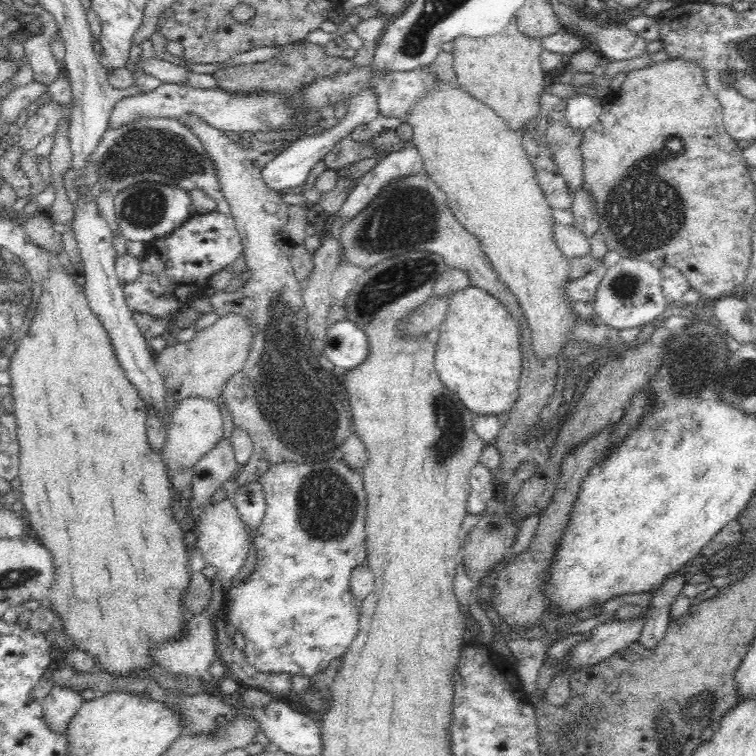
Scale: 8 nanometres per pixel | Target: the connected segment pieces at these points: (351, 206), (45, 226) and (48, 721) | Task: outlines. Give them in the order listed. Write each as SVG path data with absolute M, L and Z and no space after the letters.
M406 144L404 148L389 152L377 160L377 164L351 189L342 206L337 211L338 220L342 224L350 222L362 208L374 200L382 192L382 188L400 177L410 177L419 174L424 169L424 162L419 157L416 147Z
M46 214L24 217L25 234L31 242L49 250L51 254L58 255L64 250L64 246L61 234L57 233L53 226L54 222Z
M56 686L42 699L45 724L52 732L65 732L70 719L84 704L81 692L65 686Z

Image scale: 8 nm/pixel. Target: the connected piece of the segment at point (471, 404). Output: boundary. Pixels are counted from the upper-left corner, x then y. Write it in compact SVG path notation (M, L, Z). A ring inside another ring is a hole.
M467 286L449 298L446 318L439 326L436 370L442 382L476 414L509 411L519 397L521 330L510 310L489 292Z

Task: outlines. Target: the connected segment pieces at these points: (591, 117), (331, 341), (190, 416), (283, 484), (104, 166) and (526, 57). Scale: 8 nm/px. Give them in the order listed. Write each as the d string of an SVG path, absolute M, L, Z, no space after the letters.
M576 95L567 100L566 119L573 130L586 130L596 123L601 116L603 99Z
M350 320L336 322L327 327L328 346L324 347L324 355L329 364L334 364L339 370L352 370L370 354L368 337Z
M190 396L180 400L172 410L170 424L166 425L166 444L161 458L168 470L194 467L195 464L224 438L224 423L219 404L208 398Z
M335 454L328 460L318 462L308 462L304 464L282 463L270 466L268 472L262 474L259 483L262 485L264 496L266 497L266 509L264 517L256 528L255 551L258 562L254 571L242 584L232 584L226 590L222 611L228 622L235 626L243 634L246 642L246 648L243 650L247 662L260 672L270 672L272 674L286 672L292 677L300 675L303 677L312 677L318 672L322 672L332 661L343 657L350 644L353 644L354 637L357 635L359 627L359 603L351 595L350 578L354 568L360 565L366 565L366 512L367 512L367 494L363 485L363 473L350 468L338 454Z
M141 118L126 124L126 126L108 127L102 133L95 151L90 155L87 162L88 165L98 165L98 175L100 183L102 183L102 190L112 192L112 196L122 192L124 188L130 188L131 185L142 182L174 185L174 187L182 188L188 193L194 189L200 189L216 201L218 212L230 215L229 202L221 191L214 161L208 155L208 151L204 149L204 145L198 139L198 135L182 123L182 119Z
M512 17L502 32L495 34L495 36L478 39L458 36L452 42L454 42L453 66L458 84L473 98L494 110L498 116L506 121L508 128L519 132L526 130L526 124L530 120L534 121L541 112L540 98L544 93L544 86L546 86L545 72L542 70L539 58L543 52L541 40L532 39L532 37L520 33L517 20Z

